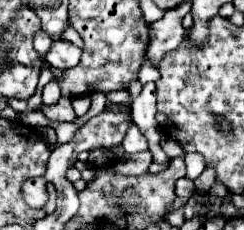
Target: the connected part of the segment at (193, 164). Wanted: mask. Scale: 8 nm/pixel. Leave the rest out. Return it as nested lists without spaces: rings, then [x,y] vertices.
[[[187,153],[185,155],[185,165],[187,165],[187,175],[185,177],[191,179],[191,181],[195,181],[205,169],[205,161],[199,153]]]

